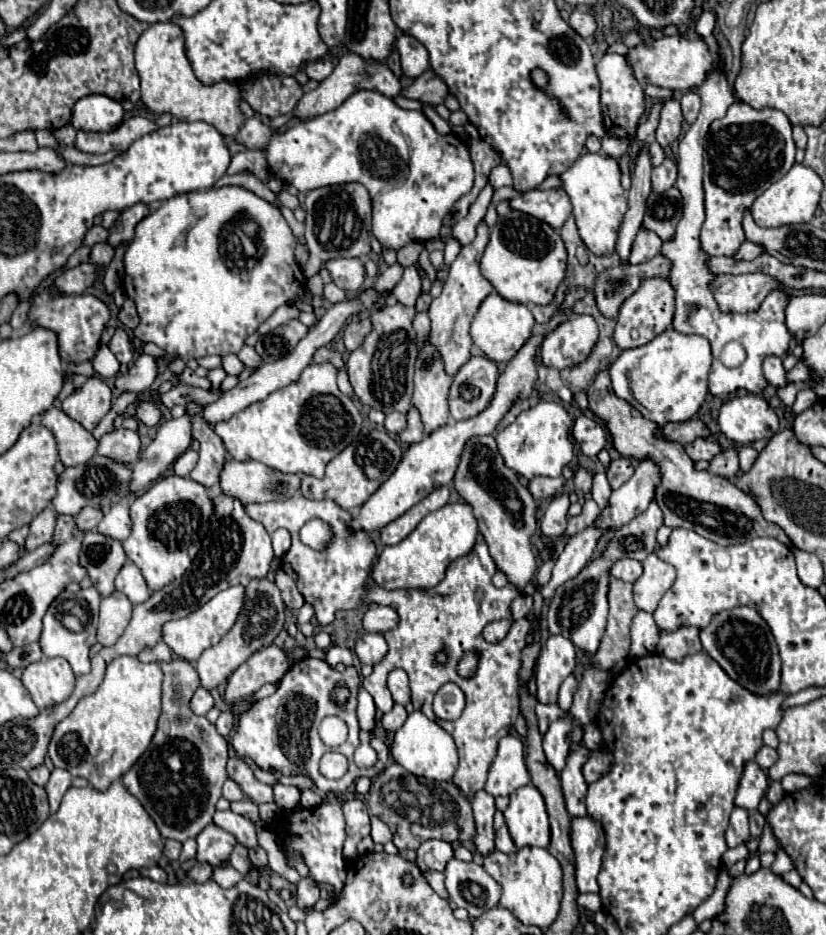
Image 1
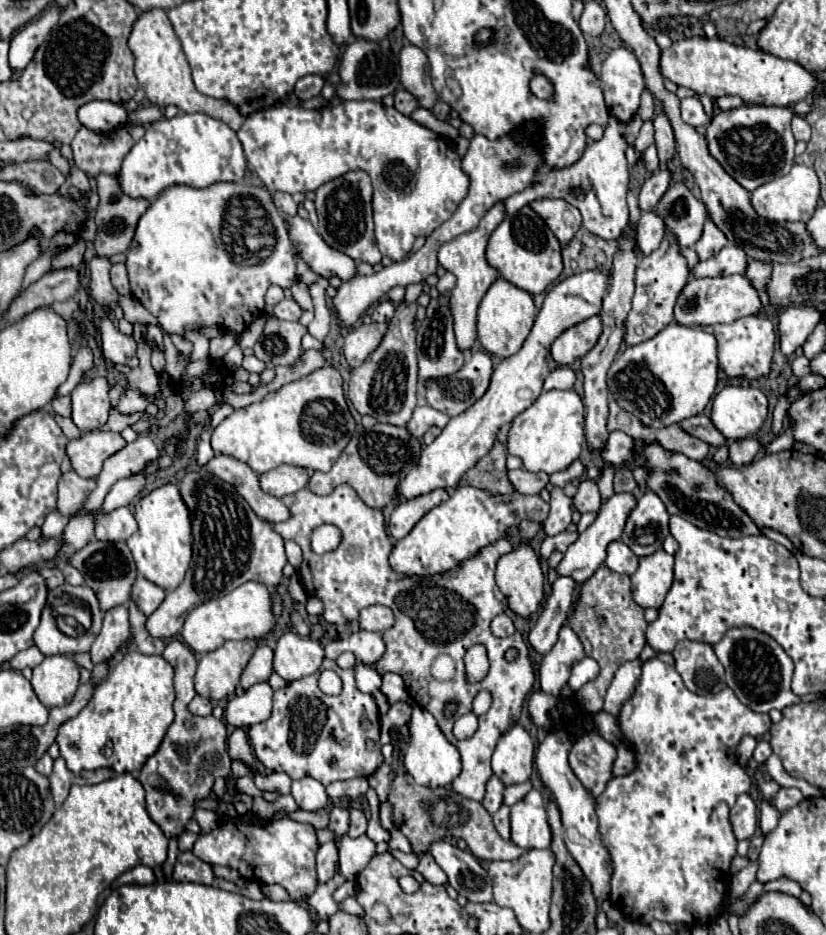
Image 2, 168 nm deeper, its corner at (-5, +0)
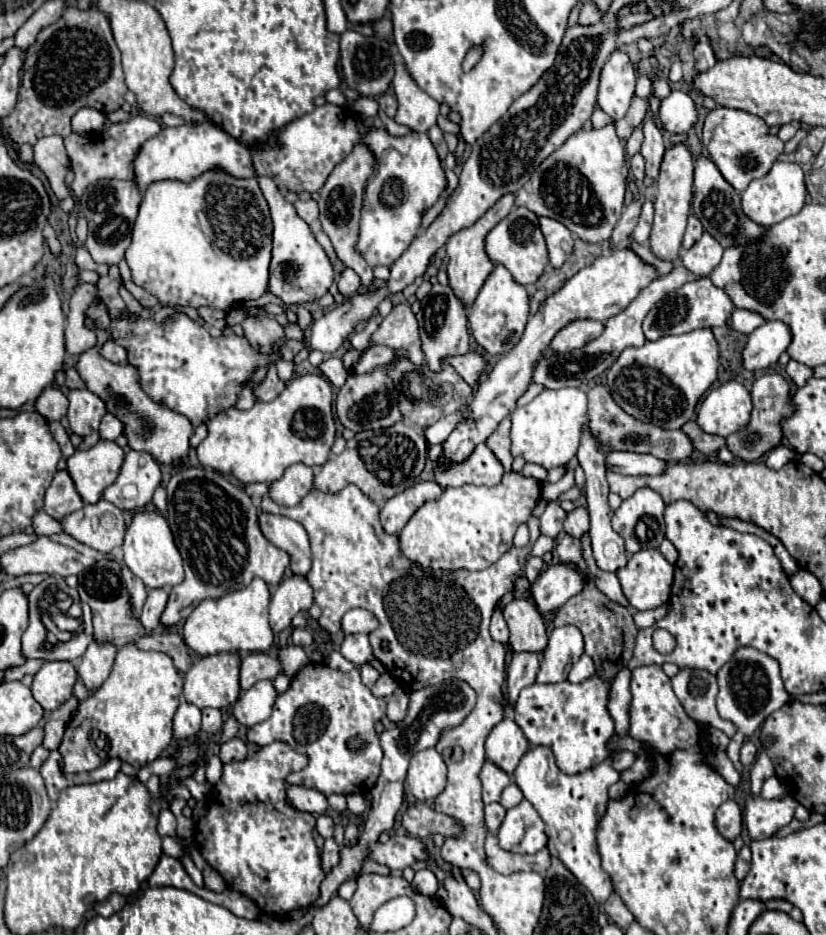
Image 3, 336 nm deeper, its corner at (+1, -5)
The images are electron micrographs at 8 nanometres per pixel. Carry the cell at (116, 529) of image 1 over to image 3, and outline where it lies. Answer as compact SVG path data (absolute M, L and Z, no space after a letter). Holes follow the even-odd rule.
M104 499L94 505L84 505L60 519L60 523L64 533L102 553L118 549L124 541L126 523L122 511Z

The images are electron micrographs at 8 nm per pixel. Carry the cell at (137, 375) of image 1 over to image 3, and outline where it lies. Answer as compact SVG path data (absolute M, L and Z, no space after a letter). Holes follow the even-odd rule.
M106 413L106 415L102 417L102 423L100 423L100 427L98 427L98 433L100 433L100 439L104 439L104 441L114 441L114 439L122 433L122 429L124 429L124 425L122 425L114 415Z

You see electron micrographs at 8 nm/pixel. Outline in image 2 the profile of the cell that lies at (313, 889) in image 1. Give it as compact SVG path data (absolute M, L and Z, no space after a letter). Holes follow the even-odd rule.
M334 842L320 846L320 850L316 854L316 884L324 884L324 882L328 882L328 878L334 876L336 858L338 858L338 850L336 850Z

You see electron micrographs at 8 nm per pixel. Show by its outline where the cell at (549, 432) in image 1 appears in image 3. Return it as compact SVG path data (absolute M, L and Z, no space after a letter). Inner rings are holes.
M564 387L564 389L544 389L542 393L538 393L528 405L516 409L510 419L512 419L512 455L522 455L528 463L538 463L546 469L558 467L558 465L566 465L578 451L578 443L580 443L580 435L582 429L586 427L586 393L582 389L576 387Z

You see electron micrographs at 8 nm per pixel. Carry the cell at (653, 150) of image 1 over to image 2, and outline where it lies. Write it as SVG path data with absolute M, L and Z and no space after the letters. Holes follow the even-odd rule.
M654 144L646 148L646 152L642 154L642 158L644 158L644 164L646 164L646 168L648 168L650 172L654 172L654 170L658 170L658 168L660 168L660 160L658 160L656 146L654 146Z

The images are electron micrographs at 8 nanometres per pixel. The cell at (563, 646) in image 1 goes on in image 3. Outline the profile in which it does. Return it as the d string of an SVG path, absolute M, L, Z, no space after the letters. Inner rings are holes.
M574 625L556 627L548 637L548 647L540 659L538 683L560 683L566 679L570 667L584 653L582 633Z

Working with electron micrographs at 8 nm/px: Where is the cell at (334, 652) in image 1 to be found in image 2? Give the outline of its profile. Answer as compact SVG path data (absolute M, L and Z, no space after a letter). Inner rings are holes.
M360 662L354 664L356 670L356 686L360 692L376 692L380 688L380 674L374 668L368 668Z

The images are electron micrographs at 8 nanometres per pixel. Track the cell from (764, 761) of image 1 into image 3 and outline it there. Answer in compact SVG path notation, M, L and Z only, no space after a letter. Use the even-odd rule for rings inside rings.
M744 741L742 749L740 749L740 763L742 765L752 765L754 759L756 759L756 747L754 747L754 743Z

